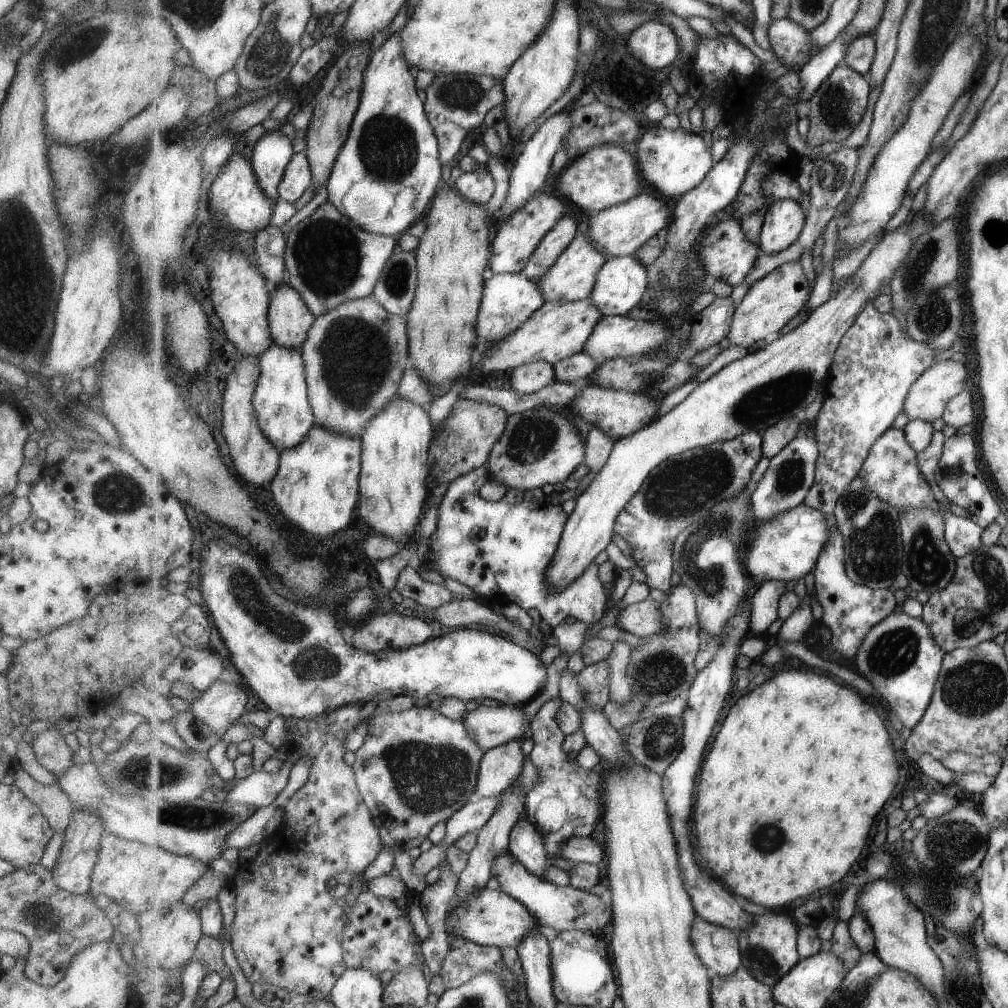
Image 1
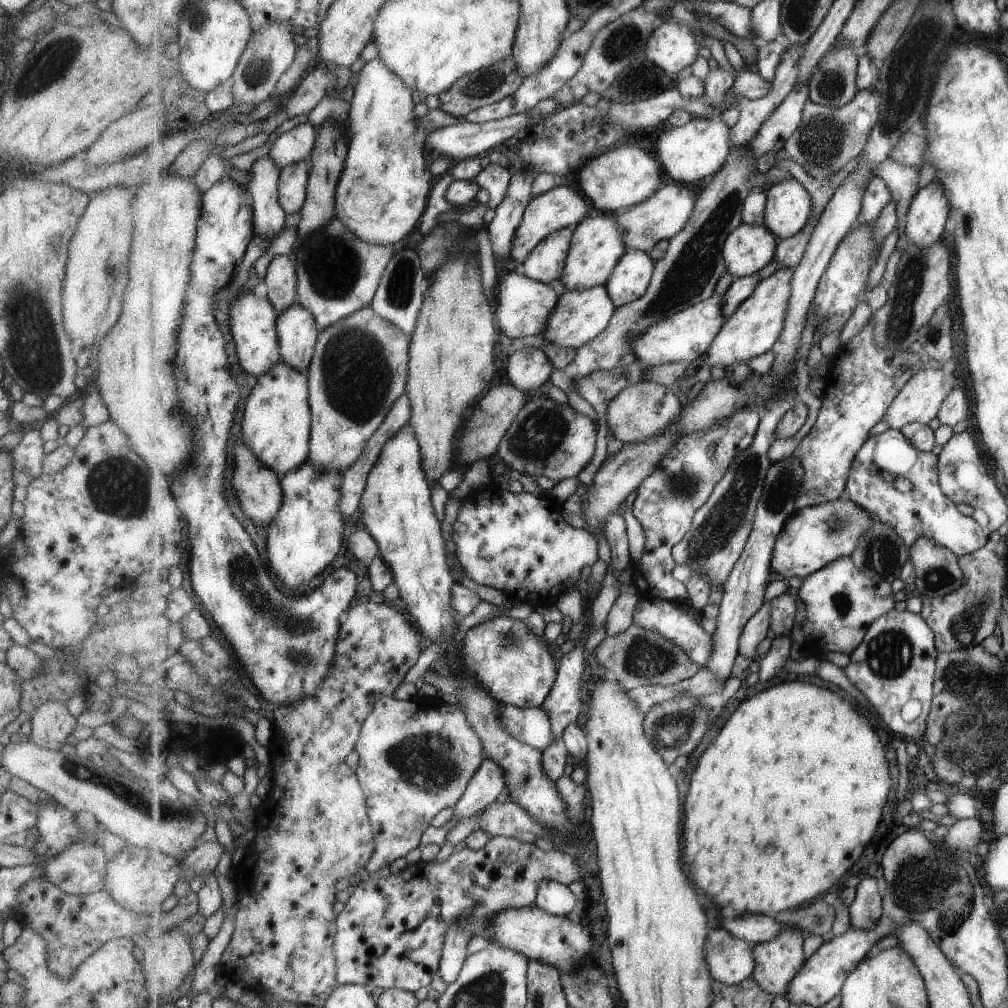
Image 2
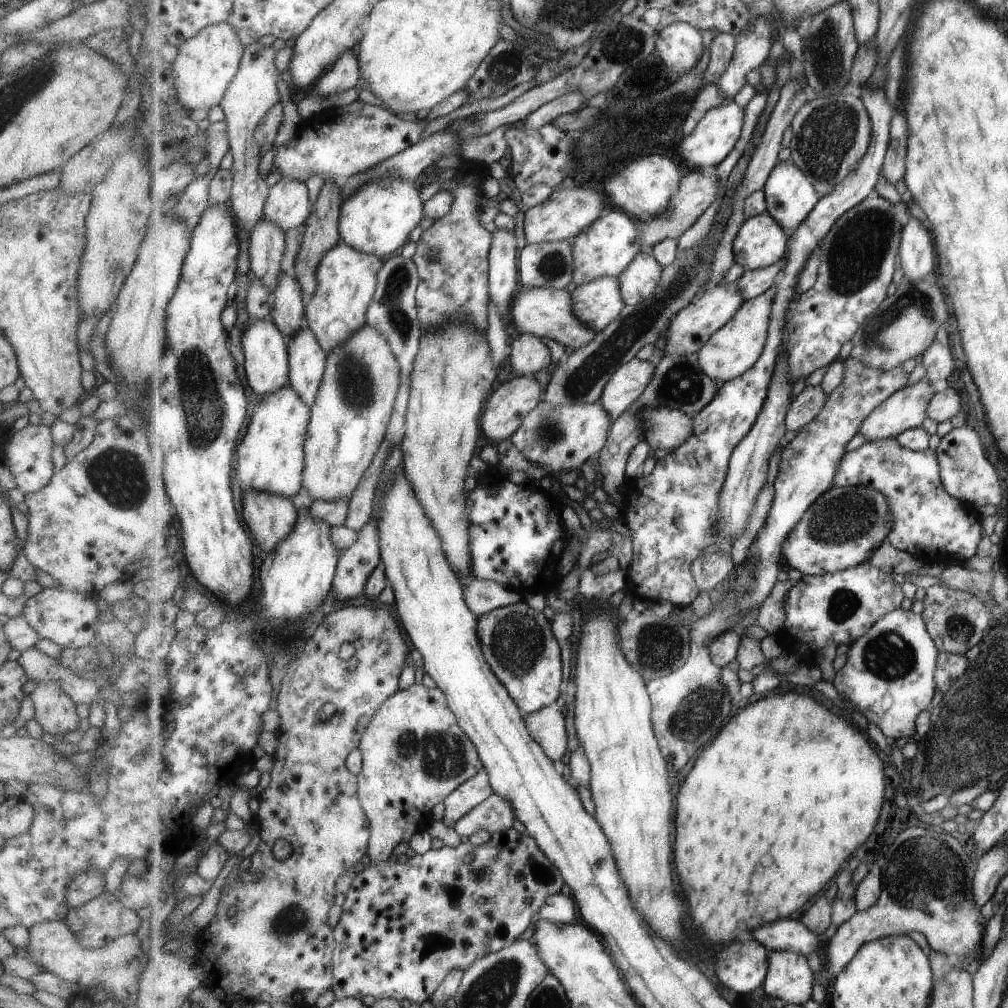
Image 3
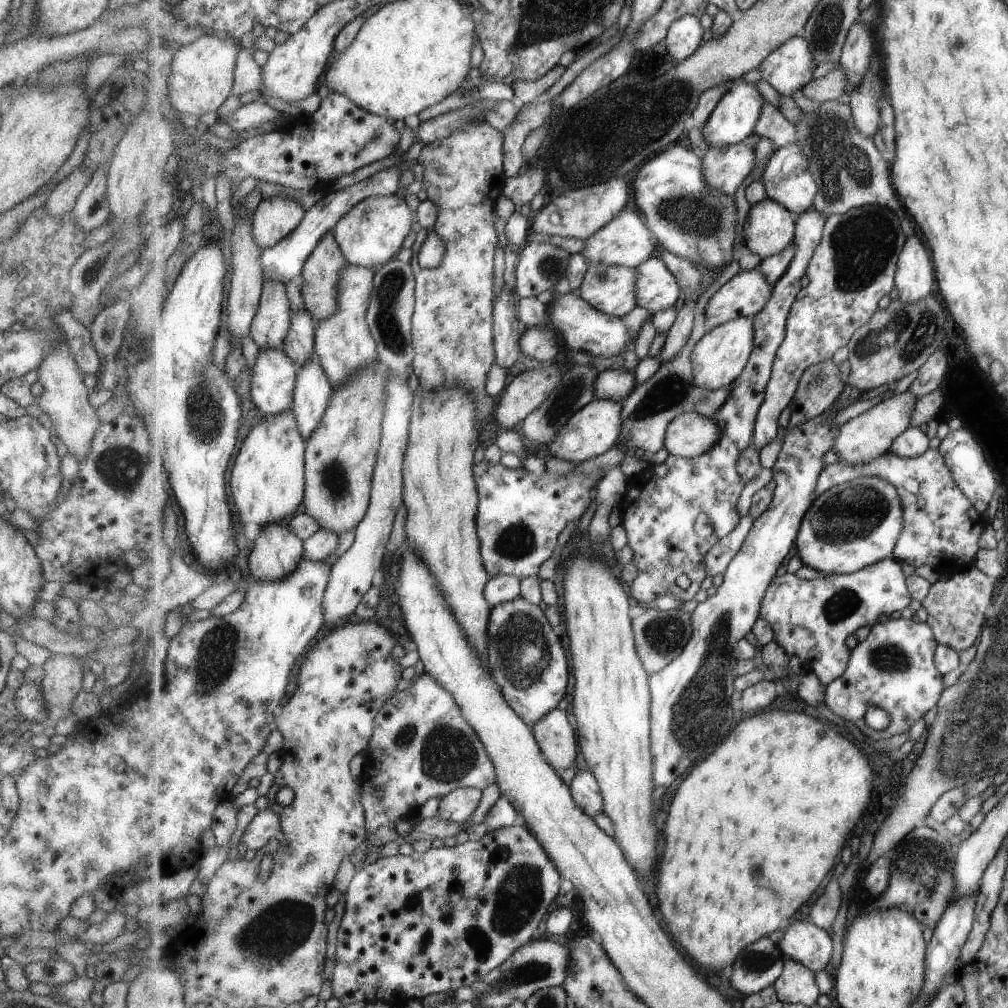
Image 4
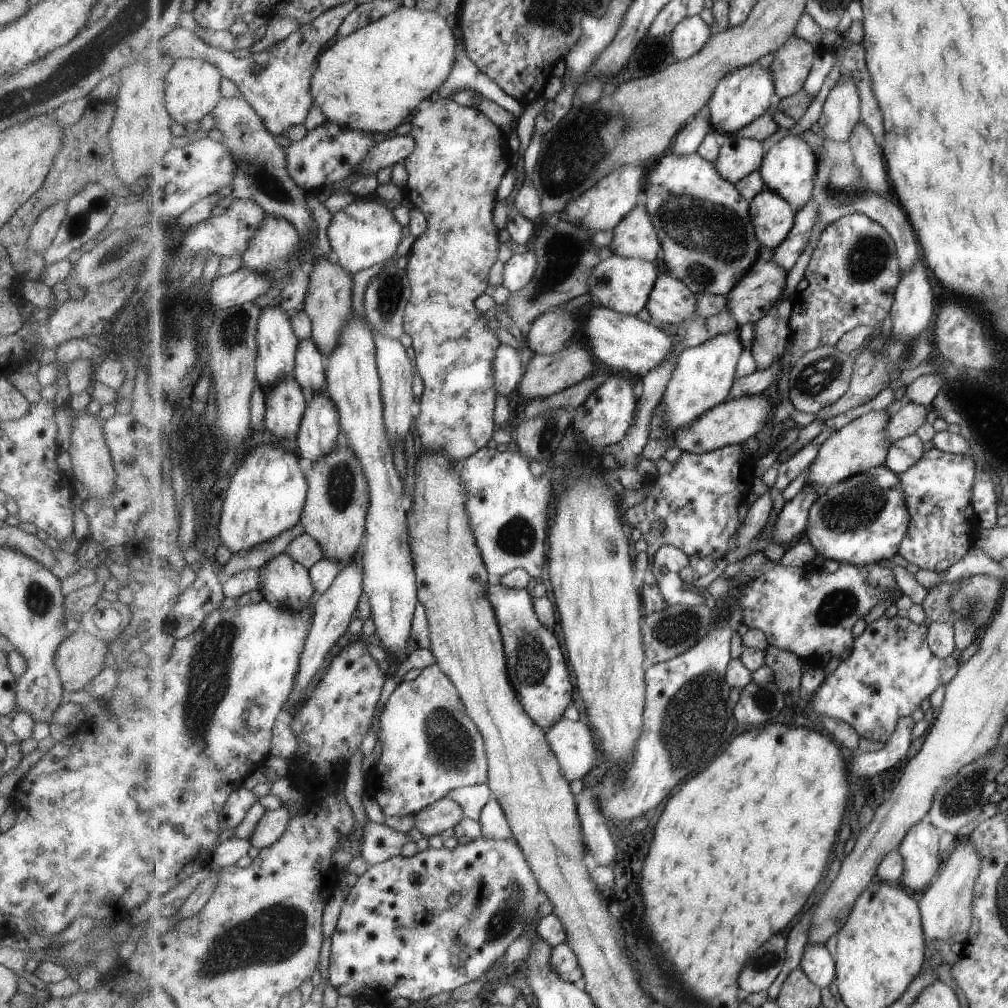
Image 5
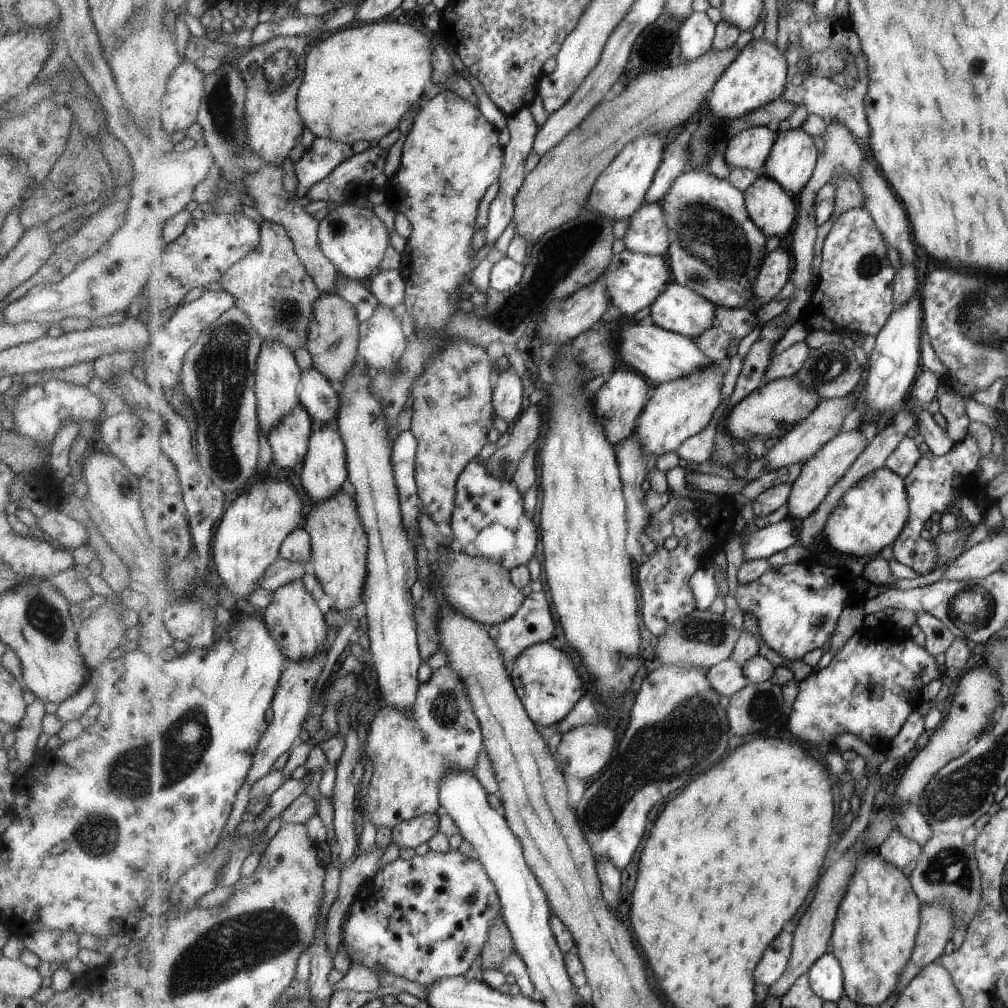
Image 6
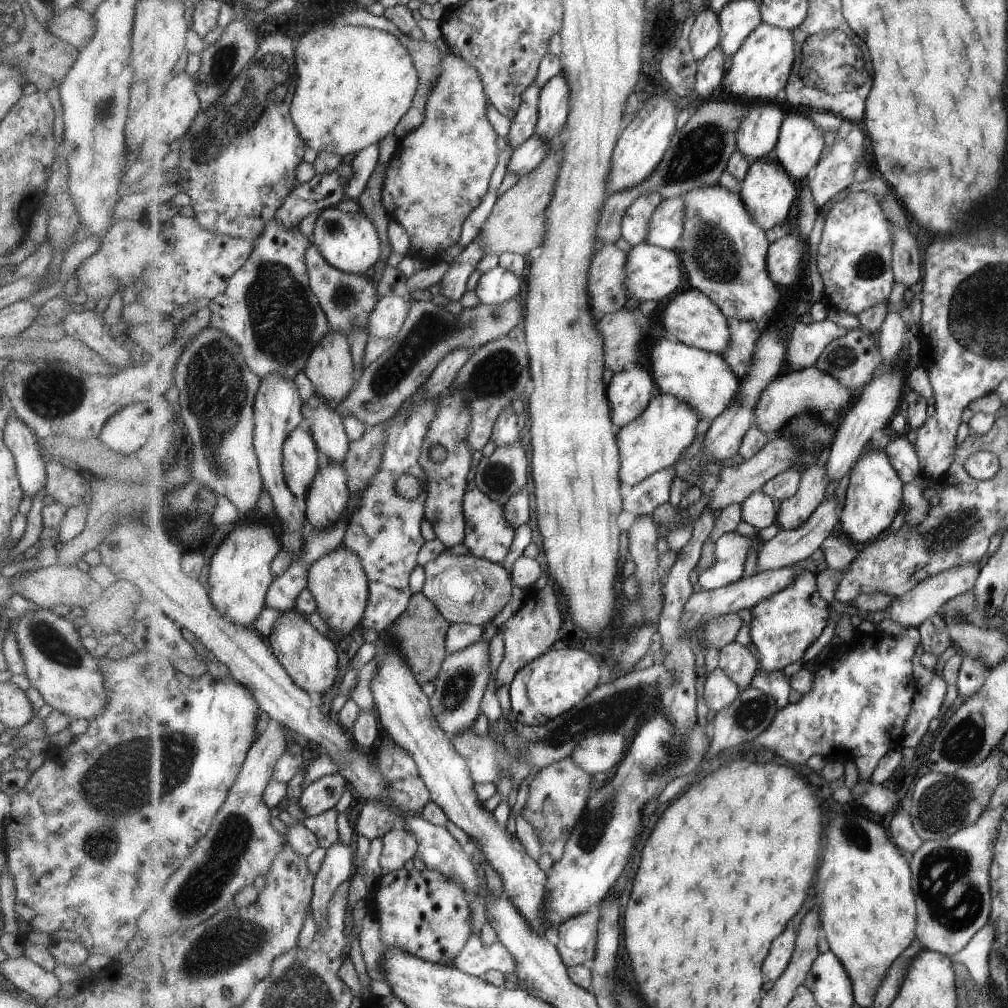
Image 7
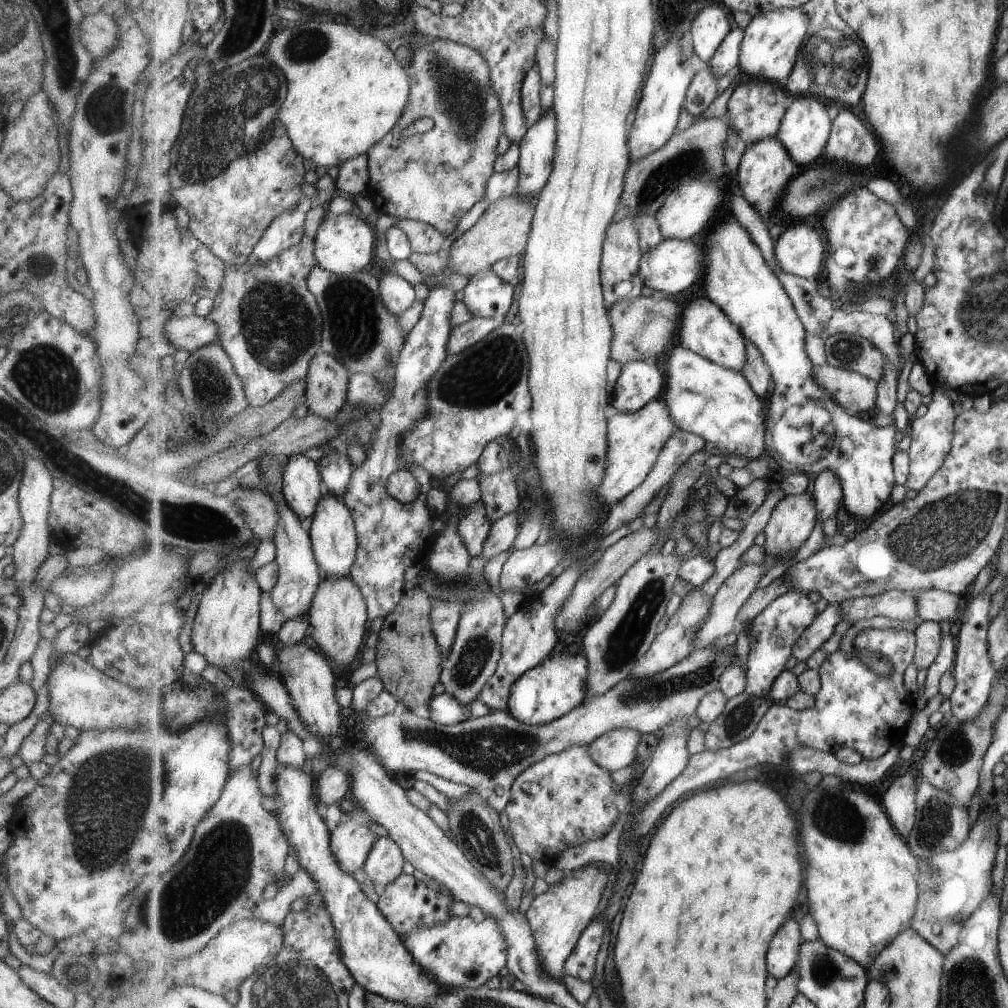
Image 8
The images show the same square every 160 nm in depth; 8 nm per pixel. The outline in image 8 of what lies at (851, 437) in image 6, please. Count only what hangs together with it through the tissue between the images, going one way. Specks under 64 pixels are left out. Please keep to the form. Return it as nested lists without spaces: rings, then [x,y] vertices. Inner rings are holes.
[[[805,491],[800,495],[785,495],[775,507],[765,533],[764,548],[770,555],[782,559],[785,555],[799,550],[811,536],[817,524],[818,508],[812,491]]]

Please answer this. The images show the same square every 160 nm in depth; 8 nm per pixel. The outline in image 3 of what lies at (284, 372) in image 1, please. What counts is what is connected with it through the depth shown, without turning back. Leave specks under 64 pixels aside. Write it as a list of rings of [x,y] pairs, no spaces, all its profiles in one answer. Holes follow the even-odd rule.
[[[290,383],[261,400],[237,450],[239,452],[237,480],[241,482],[243,492],[267,491],[289,498],[301,492],[306,467],[304,445],[308,438],[311,417],[312,408]]]

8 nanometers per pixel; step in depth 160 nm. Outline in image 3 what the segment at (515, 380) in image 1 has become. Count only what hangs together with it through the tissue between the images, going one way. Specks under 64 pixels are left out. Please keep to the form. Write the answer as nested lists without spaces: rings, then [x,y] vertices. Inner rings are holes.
[[[531,333],[516,334],[508,349],[510,364],[519,375],[533,376],[553,364],[545,341]]]

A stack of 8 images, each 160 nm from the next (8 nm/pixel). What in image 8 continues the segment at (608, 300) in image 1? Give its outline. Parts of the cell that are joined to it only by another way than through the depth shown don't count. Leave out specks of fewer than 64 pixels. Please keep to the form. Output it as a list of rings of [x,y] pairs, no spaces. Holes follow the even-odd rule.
[[[699,298],[685,307],[682,314],[679,342],[691,350],[710,358],[713,362],[730,369],[741,371],[748,359],[746,338],[742,330],[725,314],[725,311],[711,299]]]

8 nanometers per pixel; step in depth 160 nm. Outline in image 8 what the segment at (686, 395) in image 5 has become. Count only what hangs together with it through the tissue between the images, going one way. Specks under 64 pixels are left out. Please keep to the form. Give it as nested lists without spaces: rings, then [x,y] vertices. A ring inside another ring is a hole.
[[[665,397],[656,398],[637,413],[611,413],[608,426],[608,443],[610,444],[608,468],[604,483],[599,489],[596,489],[594,497],[599,497],[610,507],[622,501],[646,481],[658,462],[667,441],[681,429],[676,425]]]

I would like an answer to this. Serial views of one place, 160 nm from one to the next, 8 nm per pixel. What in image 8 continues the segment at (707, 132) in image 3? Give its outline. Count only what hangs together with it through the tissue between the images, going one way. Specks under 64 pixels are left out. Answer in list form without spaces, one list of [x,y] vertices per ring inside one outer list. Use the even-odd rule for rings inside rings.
[[[801,7],[778,8],[767,11],[751,18],[745,28],[745,36],[742,42],[739,70],[750,78],[761,79],[762,81],[773,81],[777,84],[784,84],[795,68],[796,62],[803,49],[803,40],[807,38],[809,28],[809,15]]]

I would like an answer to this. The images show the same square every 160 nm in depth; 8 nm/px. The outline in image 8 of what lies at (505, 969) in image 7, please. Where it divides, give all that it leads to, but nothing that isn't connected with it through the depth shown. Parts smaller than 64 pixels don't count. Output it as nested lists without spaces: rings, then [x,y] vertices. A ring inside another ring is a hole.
[[[469,916],[453,917],[445,925],[418,929],[403,940],[416,961],[444,985],[477,988],[483,986],[491,976],[499,976],[499,972],[508,966],[508,942],[494,917],[486,917],[481,922],[475,922]]]

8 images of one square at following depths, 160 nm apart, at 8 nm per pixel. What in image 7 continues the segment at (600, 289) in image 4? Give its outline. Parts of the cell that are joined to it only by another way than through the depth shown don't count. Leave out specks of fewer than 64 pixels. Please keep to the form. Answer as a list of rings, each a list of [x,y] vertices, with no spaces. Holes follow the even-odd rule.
[[[641,243],[631,247],[625,265],[625,288],[629,298],[635,298],[639,302],[645,300],[663,300],[665,296],[677,292],[687,279],[682,258],[674,249],[666,249],[649,243]]]

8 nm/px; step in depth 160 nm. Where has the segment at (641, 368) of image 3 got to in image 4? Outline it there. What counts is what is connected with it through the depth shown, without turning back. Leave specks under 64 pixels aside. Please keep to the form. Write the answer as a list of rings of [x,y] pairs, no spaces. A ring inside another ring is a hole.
[[[636,368],[607,369],[596,380],[597,398],[622,403],[636,385]]]

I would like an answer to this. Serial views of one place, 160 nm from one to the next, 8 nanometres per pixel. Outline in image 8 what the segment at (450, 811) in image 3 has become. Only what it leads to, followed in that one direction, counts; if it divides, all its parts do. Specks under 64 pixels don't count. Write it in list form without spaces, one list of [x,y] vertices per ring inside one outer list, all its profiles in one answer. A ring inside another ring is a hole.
[[[379,836],[363,868],[367,882],[371,882],[381,892],[403,874],[405,861],[402,848],[390,836]]]

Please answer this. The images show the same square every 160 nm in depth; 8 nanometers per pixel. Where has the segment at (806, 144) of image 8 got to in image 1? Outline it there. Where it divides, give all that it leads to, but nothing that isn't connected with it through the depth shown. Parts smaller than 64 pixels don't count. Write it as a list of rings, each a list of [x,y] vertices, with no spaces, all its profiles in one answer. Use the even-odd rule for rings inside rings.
[[[777,200],[764,213],[759,240],[763,252],[778,254],[797,242],[807,221],[797,200]]]

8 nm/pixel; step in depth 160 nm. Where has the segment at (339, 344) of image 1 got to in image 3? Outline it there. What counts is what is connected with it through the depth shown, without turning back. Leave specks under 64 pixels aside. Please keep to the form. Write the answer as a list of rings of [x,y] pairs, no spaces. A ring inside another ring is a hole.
[[[368,322],[328,353],[326,365],[304,445],[304,487],[315,501],[350,500],[388,431],[402,372],[388,338]]]

